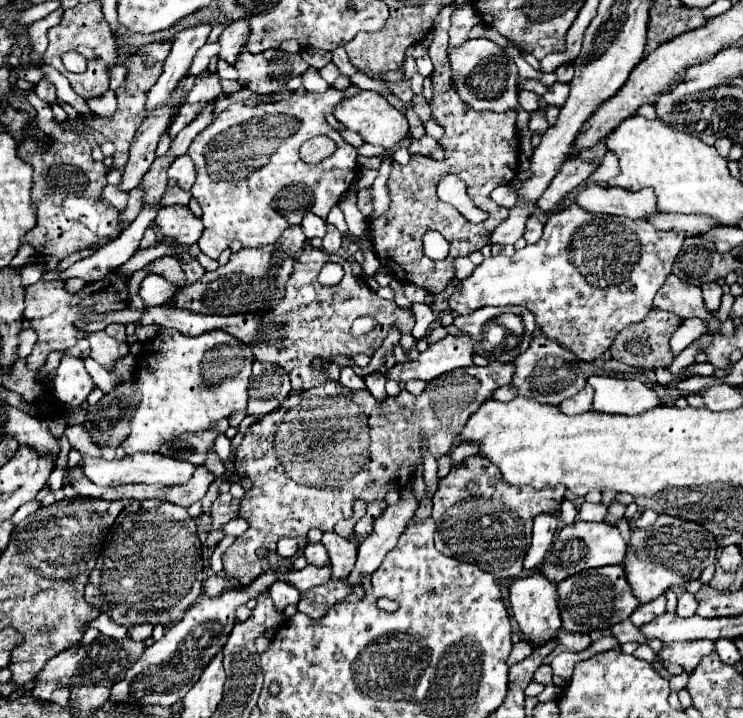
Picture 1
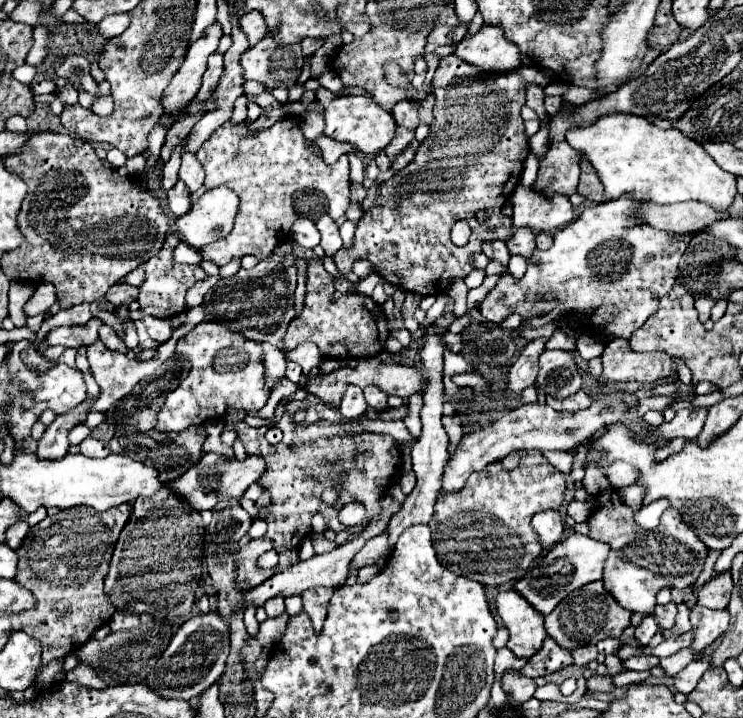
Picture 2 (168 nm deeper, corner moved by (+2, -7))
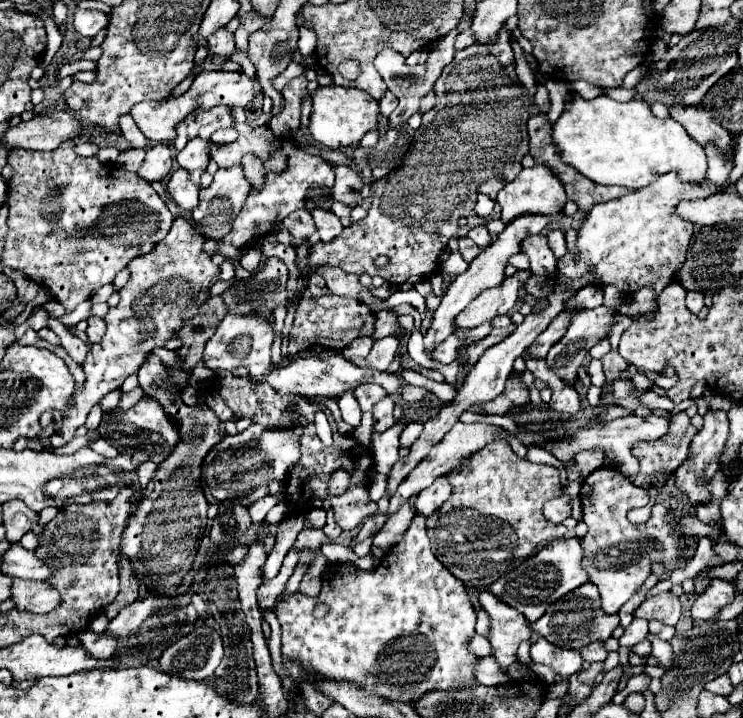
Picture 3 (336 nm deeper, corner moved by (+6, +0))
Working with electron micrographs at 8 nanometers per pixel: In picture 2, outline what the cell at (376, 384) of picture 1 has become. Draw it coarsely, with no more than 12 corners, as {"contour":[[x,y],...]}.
{"contour":[[377,387],[365,389],[365,401],[375,411],[387,409],[387,395]]}

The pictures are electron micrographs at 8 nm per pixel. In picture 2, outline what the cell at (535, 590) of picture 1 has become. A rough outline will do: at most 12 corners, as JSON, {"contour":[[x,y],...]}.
{"contour":[[515,591],[499,593],[495,609],[509,629],[507,647],[533,657],[547,631]]}

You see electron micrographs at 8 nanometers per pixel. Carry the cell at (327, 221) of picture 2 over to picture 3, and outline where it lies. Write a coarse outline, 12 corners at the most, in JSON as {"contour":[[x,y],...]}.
{"contour":[[315,208],[317,232],[323,242],[331,240],[343,230],[331,210]]}

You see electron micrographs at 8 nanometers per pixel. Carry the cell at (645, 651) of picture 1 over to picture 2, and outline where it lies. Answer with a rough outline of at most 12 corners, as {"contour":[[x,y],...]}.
{"contour":[[614,654],[605,656],[605,675],[622,672],[622,660]]}

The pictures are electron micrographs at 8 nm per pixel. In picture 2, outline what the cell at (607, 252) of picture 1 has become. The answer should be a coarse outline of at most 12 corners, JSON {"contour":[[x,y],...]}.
{"contour":[[631,195],[587,207],[503,273],[491,323],[567,309],[629,339],[671,291],[689,235]]}

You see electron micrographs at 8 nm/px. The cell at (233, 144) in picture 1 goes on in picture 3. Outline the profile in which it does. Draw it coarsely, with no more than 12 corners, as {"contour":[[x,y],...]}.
{"contour":[[235,126],[211,142],[219,168],[255,154],[261,188],[223,242],[235,248],[273,234],[297,208],[331,208],[335,166],[269,126]]}

